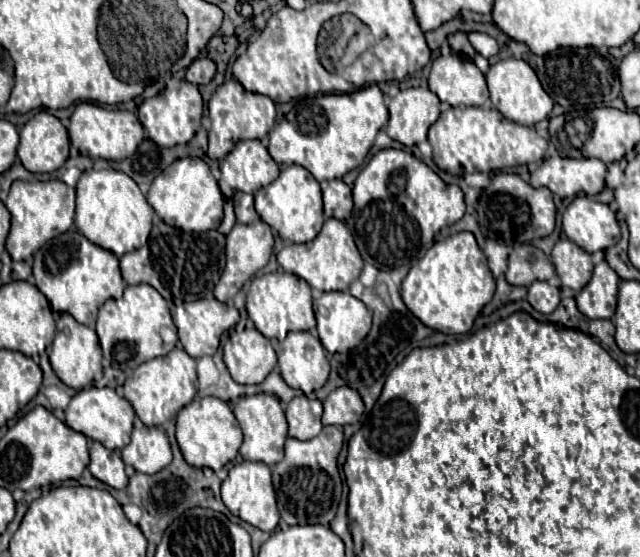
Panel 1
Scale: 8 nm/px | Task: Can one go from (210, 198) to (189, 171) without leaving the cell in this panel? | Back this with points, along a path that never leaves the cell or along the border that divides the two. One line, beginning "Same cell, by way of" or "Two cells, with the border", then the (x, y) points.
Same cell, by way of (197, 186)

